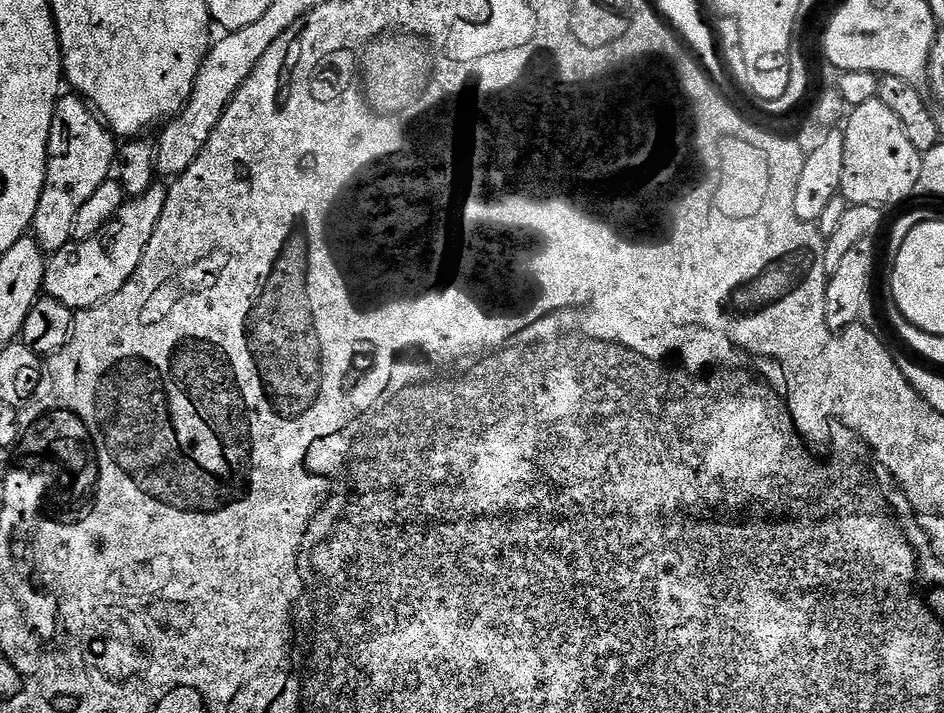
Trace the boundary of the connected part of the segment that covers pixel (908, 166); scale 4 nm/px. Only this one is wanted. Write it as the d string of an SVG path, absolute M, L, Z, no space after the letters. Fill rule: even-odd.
M874 99L847 113L843 125L846 158L842 161L842 195L849 204L889 206L904 200L920 188L922 153L914 150L902 122L880 100Z

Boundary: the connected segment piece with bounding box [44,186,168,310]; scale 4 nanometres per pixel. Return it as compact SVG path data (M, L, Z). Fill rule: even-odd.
M153 186L146 194L125 199L115 221L106 229L108 240L93 238L73 242L61 252L49 255L44 266L46 295L62 302L62 306L79 310L93 308L118 294L118 290L122 290L122 286L130 282L134 270L138 270L146 246L150 246L150 238L154 238L158 218L162 218L167 197L167 187Z

